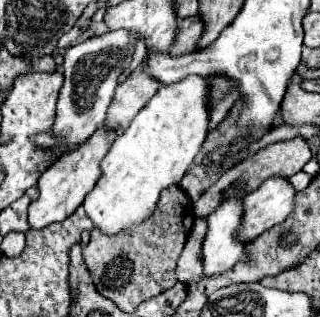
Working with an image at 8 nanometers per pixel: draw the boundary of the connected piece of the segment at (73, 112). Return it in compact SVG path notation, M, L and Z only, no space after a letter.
M129 30L105 32L93 36L81 44L75 44L65 50L65 84L57 102L57 118L53 124L53 134L59 142L67 142L67 150L85 142L99 126L103 126L107 108L113 100L119 78L127 72L129 62L133 62L133 52L137 44L137 34Z

